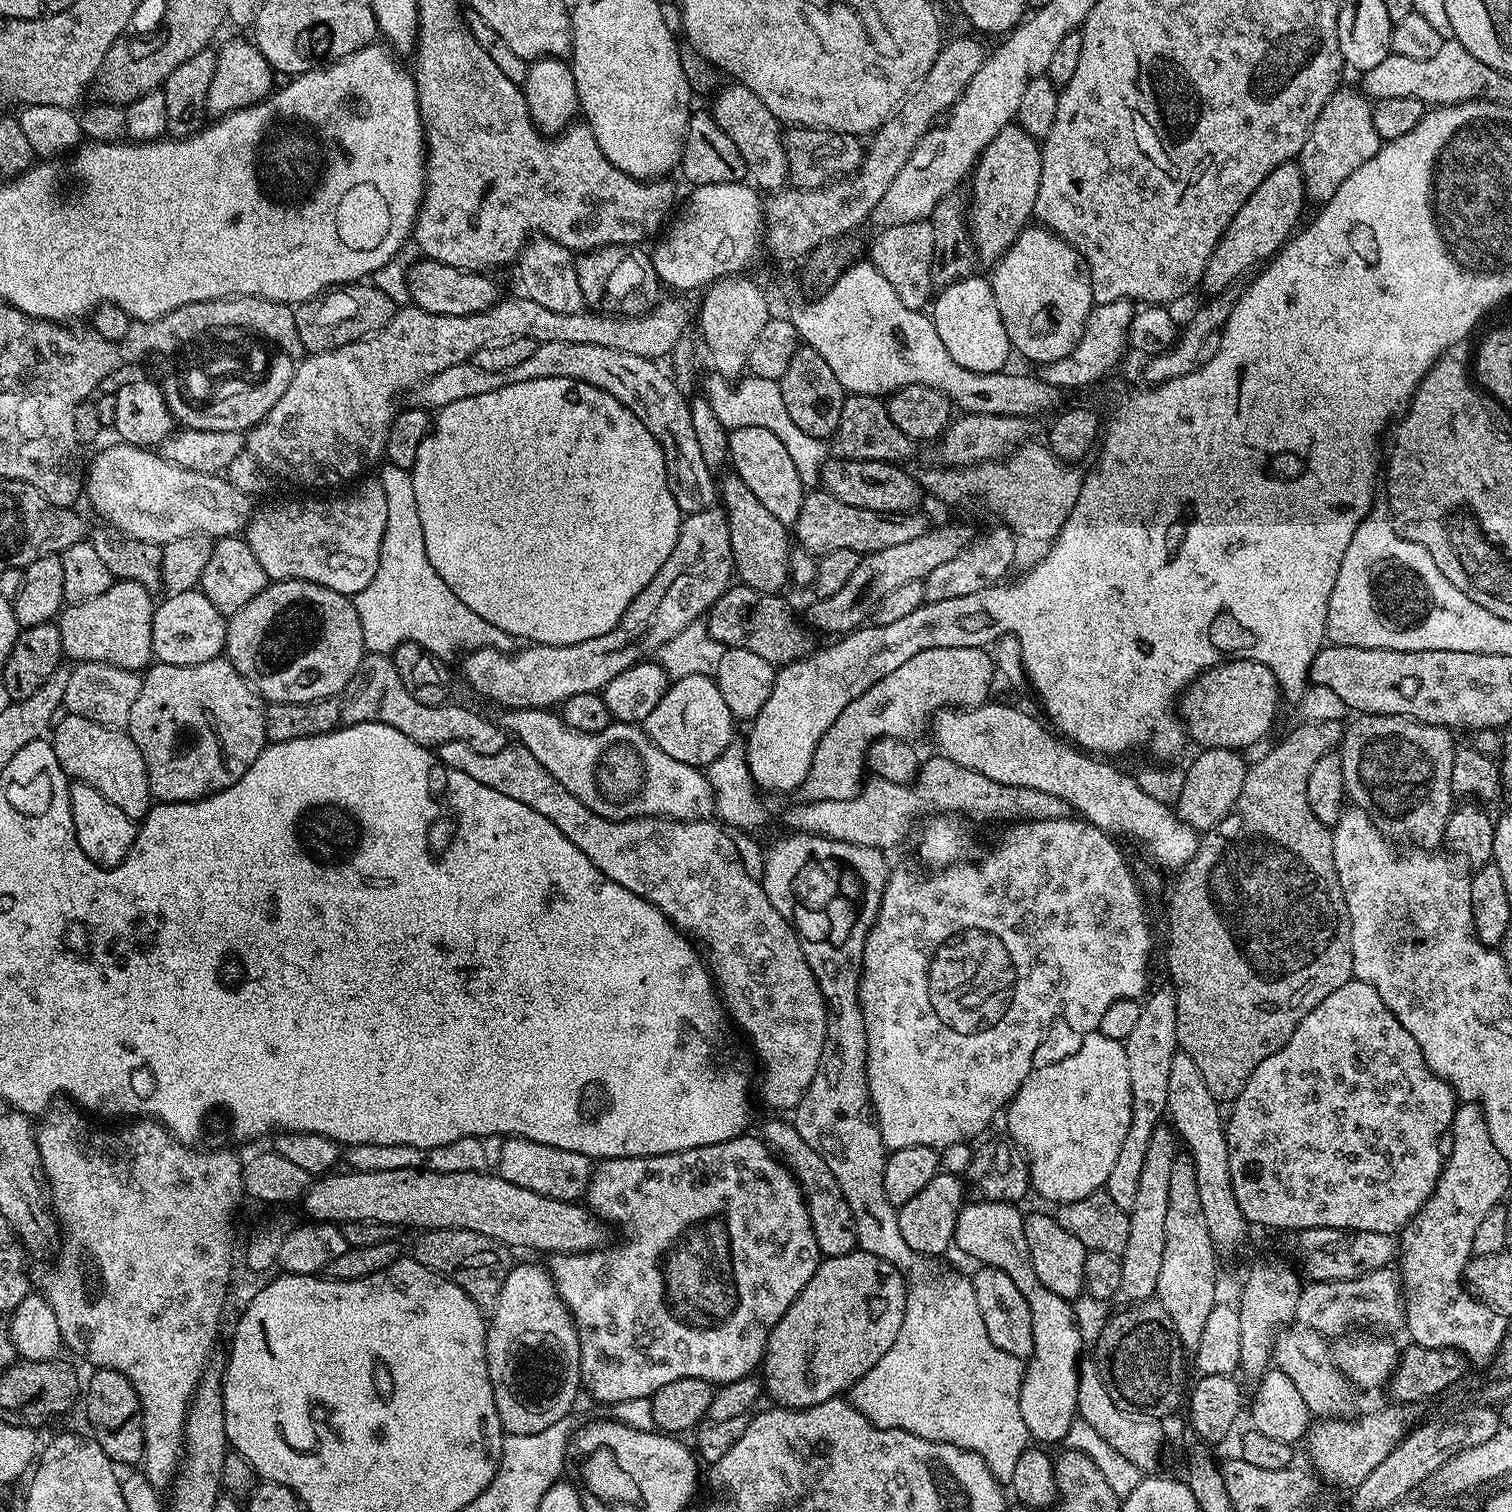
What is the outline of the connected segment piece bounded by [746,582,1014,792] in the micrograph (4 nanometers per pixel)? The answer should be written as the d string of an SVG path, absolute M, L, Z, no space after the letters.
M1004 582L999 586L983 588L981 592L966 594L961 597L946 598L945 601L927 602L915 608L906 618L898 618L898 622L861 626L855 632L841 635L837 644L815 651L802 660L795 660L793 664L783 665L776 673L774 690L770 690L770 698L766 698L766 706L757 714L752 728L746 737L746 747L750 774L757 789L768 792L796 791L808 778L809 768L813 762L814 750L818 742L824 737L826 730L837 720L838 714L854 702L874 682L886 678L898 670L899 666L908 662L914 655L923 650L932 649L964 649L987 647L1006 634L1013 634L1008 628L1010 612L1002 610L1000 596L1008 596L1010 583Z

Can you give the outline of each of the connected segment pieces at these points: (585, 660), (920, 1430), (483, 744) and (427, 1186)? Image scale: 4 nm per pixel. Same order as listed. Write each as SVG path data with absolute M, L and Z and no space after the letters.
M716 506L685 515L680 521L678 542L674 542L670 558L666 558L662 570L654 574L650 586L630 602L614 630L570 646L524 646L520 653L512 655L493 648L478 648L463 657L464 680L474 691L493 696L508 710L548 710L563 705L564 701L574 698L574 694L600 692L612 678L637 663L645 655L643 652L651 648L659 650L670 638L693 627L696 619L700 615L701 619L716 599L728 591L727 580L733 576L727 515Z
M844 1028L844 1036L834 1036L834 1043L831 1045L830 1051L825 1055L819 1072L816 1073L814 1082L810 1082L810 1086L806 1090L806 1094L800 1099L799 1104L794 1109L794 1123L798 1134L802 1134L802 1138L810 1145L814 1151L824 1157L824 1163L828 1169L834 1174L834 1178L838 1182L838 1186L842 1190L842 1194L846 1198L846 1202L852 1211L852 1217L856 1219L856 1242L861 1252L869 1252L877 1256L879 1260L890 1262L897 1268L908 1286L908 1297L906 1298L906 1310L902 1318L902 1330L898 1330L898 1338L894 1338L894 1346L890 1346L890 1350L886 1350L886 1354L882 1354L882 1358L878 1358L878 1362L865 1374L861 1380L850 1389L850 1402L860 1413L867 1418L871 1424L877 1424L880 1428L901 1428L915 1436L921 1436L927 1440L939 1440L946 1444L952 1444L955 1448L963 1448L965 1452L972 1452L978 1455L986 1462L986 1466L992 1471L992 1477L1001 1482L1011 1481L1016 1468L1016 1462L1021 1456L1021 1452L1026 1450L1030 1444L1030 1437L1026 1430L1025 1422L1022 1420L1020 1413L1020 1387L1024 1381L1025 1365L1022 1363L1021 1357L1011 1356L1006 1354L1006 1350L998 1350L998 1346L994 1346L994 1342L990 1342L990 1334L986 1334L986 1322L982 1322L982 1310L978 1310L978 1298L974 1298L974 1286L971 1279L967 1275L959 1276L956 1272L951 1272L948 1268L943 1268L940 1265L939 1259L923 1256L914 1250L910 1250L910 1246L906 1246L906 1238L902 1238L902 1230L898 1230L898 1218L896 1217L898 1209L885 1198L882 1190L882 1161L886 1156L886 1149L882 1138L880 1137L880 1129L875 1123L864 1121L864 1108L869 1107L870 1101L868 1098L868 1043L866 1042L866 1034L863 1036L852 1036L852 1032L848 1032L848 1028Z
M368 652L365 655L354 678L350 678L342 693L342 703L345 725L365 724L372 720L375 724L394 726L394 730L402 730L406 738L429 750L435 750L446 742L466 742L466 746L470 746L470 750L478 750L478 754L498 754L498 750L510 744L509 733L499 723L496 725L468 708L420 704L414 694L406 690L391 655L382 652Z
M422 1167L377 1172L344 1170L341 1176L336 1175L317 1179L304 1193L302 1205L313 1221L343 1226L351 1220L362 1220L381 1226L405 1224L415 1230L465 1228L486 1234L486 1238L494 1238L510 1250L537 1248L547 1254L575 1254L601 1247L601 1221L587 1207L534 1194L534 1190L514 1186L499 1174L433 1172Z

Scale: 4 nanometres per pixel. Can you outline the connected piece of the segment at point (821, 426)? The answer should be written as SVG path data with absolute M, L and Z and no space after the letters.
M807 346L796 347L790 358L790 366L786 366L786 374L782 374L778 383L786 414L790 414L790 419L794 421L794 426L798 426L798 430L822 441L835 437L846 393L842 382L834 378L834 370L830 370L826 358L822 358L818 350Z

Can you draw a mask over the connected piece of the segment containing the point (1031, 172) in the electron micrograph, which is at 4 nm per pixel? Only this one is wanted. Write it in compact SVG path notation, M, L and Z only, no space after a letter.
M1013 122L990 141L976 161L976 167L970 173L972 200L970 196L966 215L972 246L981 265L995 265L1016 241L1020 231L1029 227L1033 219L1034 198L1038 198L1038 178L1042 178L1040 150L1037 140Z

